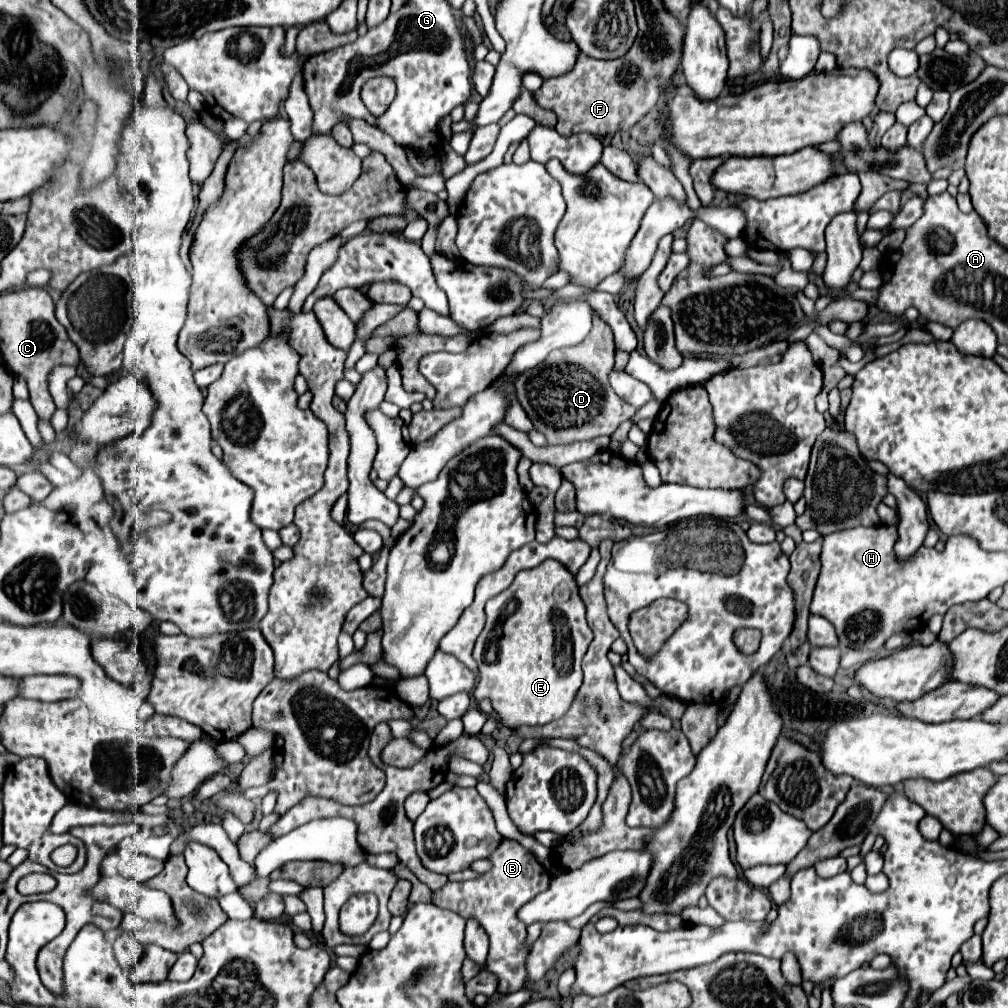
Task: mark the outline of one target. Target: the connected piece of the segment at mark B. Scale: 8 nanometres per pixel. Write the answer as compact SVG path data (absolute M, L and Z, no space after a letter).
M502 838L496 850L490 852L488 860L492 862L492 868L484 874L480 874L476 880L466 882L446 882L442 888L432 892L432 904L452 910L460 914L462 918L474 918L482 924L482 928L490 936L490 950L486 958L486 968L494 972L500 980L498 992L510 994L524 986L526 982L526 968L524 968L524 956L528 956L528 946L524 946L526 940L526 926L516 920L516 908L524 906L528 900L532 900L536 894L540 894L544 888L548 888L550 874L546 868L536 860L534 854L524 850L524 846L518 840Z

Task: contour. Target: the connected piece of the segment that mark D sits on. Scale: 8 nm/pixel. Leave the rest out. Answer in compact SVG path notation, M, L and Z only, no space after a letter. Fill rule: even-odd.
M592 312L592 330L582 344L550 352L540 368L526 372L516 380L516 398L534 430L542 432L548 444L572 444L604 434L610 436L636 412L630 404L620 400L608 384L608 372L614 368L614 350L610 326Z

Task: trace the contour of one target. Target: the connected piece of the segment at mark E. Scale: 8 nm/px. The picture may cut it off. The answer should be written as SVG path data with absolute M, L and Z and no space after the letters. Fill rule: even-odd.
M544 560L536 568L520 570L508 590L500 592L486 604L486 626L474 646L474 660L480 676L472 696L476 702L488 698L498 714L498 722L512 732L520 726L544 726L558 720L568 712L582 684L580 662L590 642L592 630L586 622L586 606L578 594L578 584L572 572L556 560Z

